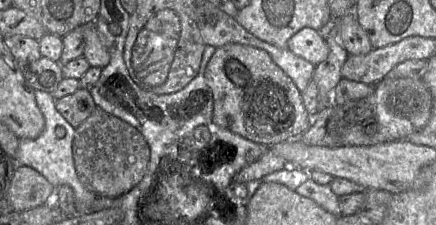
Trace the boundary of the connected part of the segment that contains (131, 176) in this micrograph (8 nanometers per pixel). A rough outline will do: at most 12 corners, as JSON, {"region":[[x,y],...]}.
{"region":[[100,108],[72,152],[88,191],[120,198],[150,160],[141,132]]}

